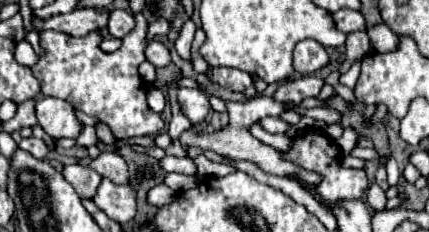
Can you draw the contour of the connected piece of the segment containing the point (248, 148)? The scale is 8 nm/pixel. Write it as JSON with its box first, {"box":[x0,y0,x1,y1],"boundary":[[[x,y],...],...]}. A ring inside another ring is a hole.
{"box":[180,96,322,200],"boundary":[[[256,96],[252,100],[246,100],[246,102],[232,102],[232,100],[226,100],[226,106],[228,106],[229,124],[226,128],[222,128],[220,132],[212,132],[212,134],[199,135],[192,132],[191,129],[182,133],[180,136],[180,142],[182,147],[187,150],[191,146],[197,146],[202,149],[214,150],[218,154],[224,154],[232,160],[248,160],[248,162],[254,162],[260,170],[268,172],[268,174],[276,174],[276,176],[294,176],[296,180],[304,182],[310,190],[310,194],[318,200],[318,192],[314,192],[314,188],[318,188],[318,180],[322,180],[322,176],[318,176],[318,172],[306,172],[306,168],[298,168],[298,164],[294,164],[292,160],[286,160],[282,158],[282,152],[278,152],[276,148],[272,146],[266,146],[264,142],[252,138],[250,134],[250,126],[260,120],[262,116],[278,116],[280,114],[280,102],[272,100],[272,98],[266,98],[266,96]]]}

